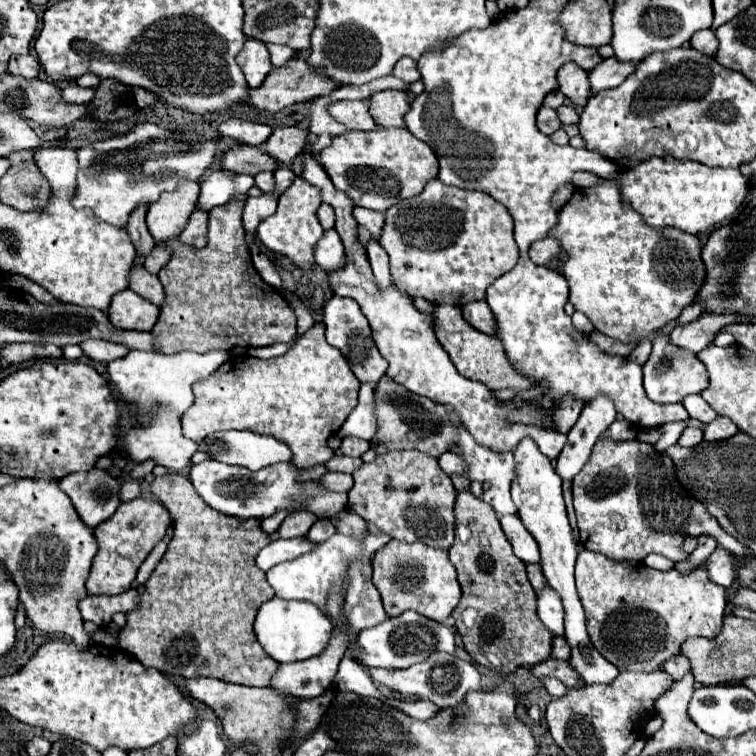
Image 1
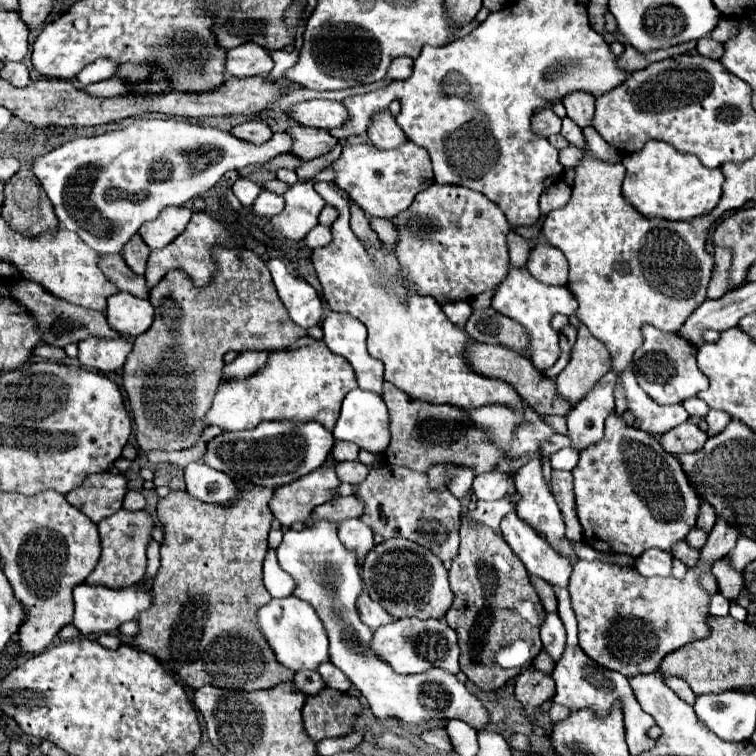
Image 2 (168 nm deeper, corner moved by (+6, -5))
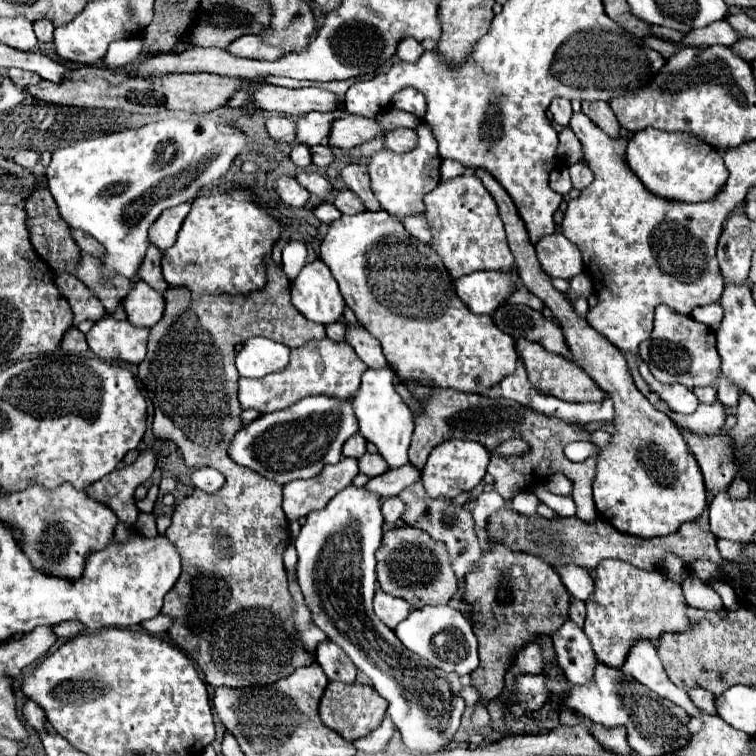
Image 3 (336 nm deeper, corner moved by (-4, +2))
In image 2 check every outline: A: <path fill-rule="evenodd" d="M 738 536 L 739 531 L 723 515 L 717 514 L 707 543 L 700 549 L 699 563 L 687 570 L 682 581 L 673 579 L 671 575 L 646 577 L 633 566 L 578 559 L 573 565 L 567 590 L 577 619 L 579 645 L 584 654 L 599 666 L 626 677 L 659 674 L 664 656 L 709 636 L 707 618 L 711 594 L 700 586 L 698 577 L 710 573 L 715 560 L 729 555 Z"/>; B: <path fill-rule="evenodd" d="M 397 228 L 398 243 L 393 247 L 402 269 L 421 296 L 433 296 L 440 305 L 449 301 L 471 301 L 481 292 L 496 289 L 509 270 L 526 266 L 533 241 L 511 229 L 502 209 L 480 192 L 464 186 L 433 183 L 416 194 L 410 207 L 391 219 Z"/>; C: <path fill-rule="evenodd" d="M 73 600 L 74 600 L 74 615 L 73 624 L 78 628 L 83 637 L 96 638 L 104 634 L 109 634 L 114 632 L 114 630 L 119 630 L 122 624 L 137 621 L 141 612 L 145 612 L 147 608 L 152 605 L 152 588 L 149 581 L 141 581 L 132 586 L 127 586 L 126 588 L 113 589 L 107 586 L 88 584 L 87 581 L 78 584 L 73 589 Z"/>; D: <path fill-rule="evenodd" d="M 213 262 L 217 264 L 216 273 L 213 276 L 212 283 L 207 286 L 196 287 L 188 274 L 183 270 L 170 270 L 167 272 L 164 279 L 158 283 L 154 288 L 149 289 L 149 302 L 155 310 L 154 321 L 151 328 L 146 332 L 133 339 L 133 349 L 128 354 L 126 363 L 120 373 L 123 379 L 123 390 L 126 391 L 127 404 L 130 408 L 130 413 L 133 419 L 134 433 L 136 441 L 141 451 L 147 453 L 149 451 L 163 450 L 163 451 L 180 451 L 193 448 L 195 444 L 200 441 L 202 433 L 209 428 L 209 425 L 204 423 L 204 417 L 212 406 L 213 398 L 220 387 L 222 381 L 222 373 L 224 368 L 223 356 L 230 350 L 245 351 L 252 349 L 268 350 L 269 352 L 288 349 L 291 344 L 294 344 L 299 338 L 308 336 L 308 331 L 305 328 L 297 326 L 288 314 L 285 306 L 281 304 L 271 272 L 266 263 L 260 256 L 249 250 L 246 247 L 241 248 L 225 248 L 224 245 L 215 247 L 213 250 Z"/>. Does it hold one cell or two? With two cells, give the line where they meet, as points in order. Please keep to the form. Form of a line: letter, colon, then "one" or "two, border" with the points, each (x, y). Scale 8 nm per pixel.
A: one
B: two, border (511, 229), (506, 234), (509, 269)
C: one
D: one

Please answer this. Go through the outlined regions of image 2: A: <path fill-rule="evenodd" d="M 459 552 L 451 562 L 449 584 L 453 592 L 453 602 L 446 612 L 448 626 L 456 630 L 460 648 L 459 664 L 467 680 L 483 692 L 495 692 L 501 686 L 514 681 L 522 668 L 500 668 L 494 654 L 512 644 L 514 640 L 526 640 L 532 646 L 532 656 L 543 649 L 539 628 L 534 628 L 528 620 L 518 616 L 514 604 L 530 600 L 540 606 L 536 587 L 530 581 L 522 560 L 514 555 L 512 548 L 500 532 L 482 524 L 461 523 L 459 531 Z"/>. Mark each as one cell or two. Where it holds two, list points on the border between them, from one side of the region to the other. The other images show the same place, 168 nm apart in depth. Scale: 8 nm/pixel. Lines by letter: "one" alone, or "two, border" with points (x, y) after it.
A: one

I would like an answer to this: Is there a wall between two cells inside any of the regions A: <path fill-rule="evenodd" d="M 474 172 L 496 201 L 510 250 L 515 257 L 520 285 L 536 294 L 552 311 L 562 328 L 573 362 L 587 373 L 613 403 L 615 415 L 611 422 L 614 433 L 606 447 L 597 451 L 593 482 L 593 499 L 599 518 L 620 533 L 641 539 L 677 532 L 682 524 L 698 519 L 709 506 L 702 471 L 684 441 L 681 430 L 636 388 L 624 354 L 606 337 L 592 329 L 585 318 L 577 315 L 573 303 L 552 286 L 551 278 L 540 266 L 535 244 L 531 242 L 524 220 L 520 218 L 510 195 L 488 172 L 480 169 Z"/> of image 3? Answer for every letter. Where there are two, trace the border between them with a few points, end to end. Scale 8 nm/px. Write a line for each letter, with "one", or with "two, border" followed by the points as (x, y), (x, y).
A: one

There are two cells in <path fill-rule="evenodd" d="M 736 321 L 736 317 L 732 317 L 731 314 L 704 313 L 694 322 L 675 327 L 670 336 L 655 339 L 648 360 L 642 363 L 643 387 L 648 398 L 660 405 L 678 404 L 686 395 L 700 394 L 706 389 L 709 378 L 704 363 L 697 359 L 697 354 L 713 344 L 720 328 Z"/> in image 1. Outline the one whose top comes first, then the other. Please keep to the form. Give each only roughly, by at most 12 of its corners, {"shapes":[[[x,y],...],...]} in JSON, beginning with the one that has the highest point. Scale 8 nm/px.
{"shapes":[[[704,313],[675,327],[669,341],[698,354],[713,344],[731,314]],[[669,336],[654,340],[642,366],[644,392],[681,403],[709,383],[697,354]]]}

